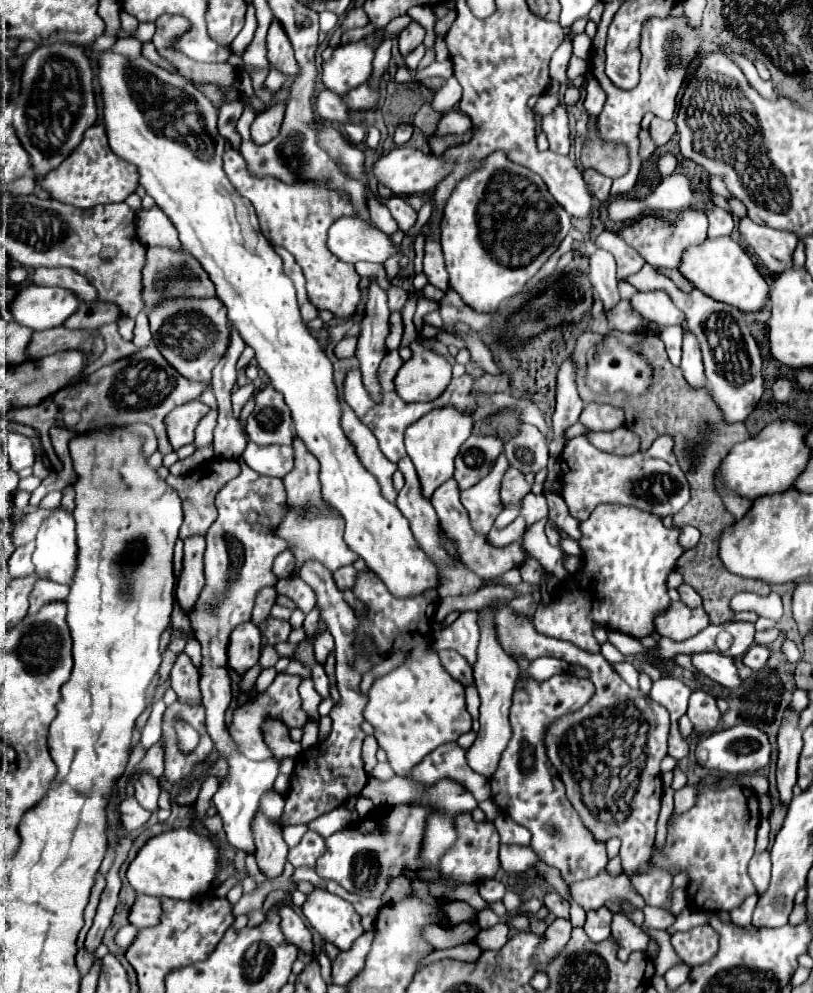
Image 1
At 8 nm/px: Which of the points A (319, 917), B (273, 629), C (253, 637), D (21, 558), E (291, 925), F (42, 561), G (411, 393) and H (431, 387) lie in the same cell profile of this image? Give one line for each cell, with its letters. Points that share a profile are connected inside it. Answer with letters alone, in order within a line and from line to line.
A
B
C
D
E
F
G H

